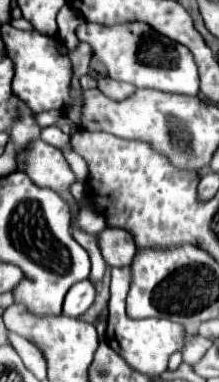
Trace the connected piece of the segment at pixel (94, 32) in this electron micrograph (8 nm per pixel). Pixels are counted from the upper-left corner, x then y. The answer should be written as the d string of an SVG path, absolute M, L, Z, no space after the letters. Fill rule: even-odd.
M81 23L77 27L77 37L81 41L91 43L93 55L107 65L109 77L117 81L169 93L183 93L183 95L199 93L199 73L189 49L177 45L175 41L169 41L167 37L161 37L147 23L125 23L113 27L97 23Z

